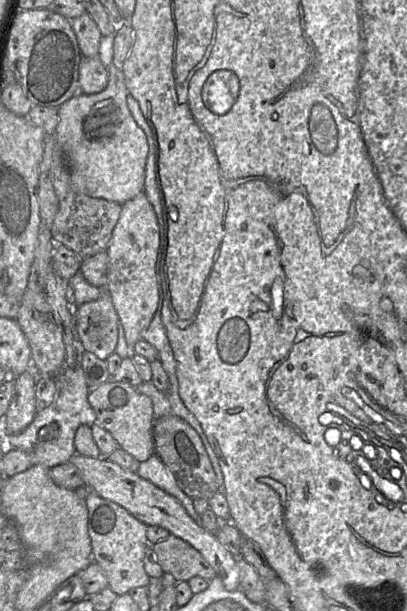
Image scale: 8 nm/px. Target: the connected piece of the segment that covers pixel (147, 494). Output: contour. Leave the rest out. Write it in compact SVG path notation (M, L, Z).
M75 453L69 462L79 470L85 486L91 491L122 506L146 526L162 527L168 530L170 534L186 541L199 551L211 565L216 572L216 577L221 578L226 590L239 589L240 568L238 559L220 543L216 535L196 523L174 496L166 493L150 481L141 478L136 473L126 470L101 456L90 458Z

